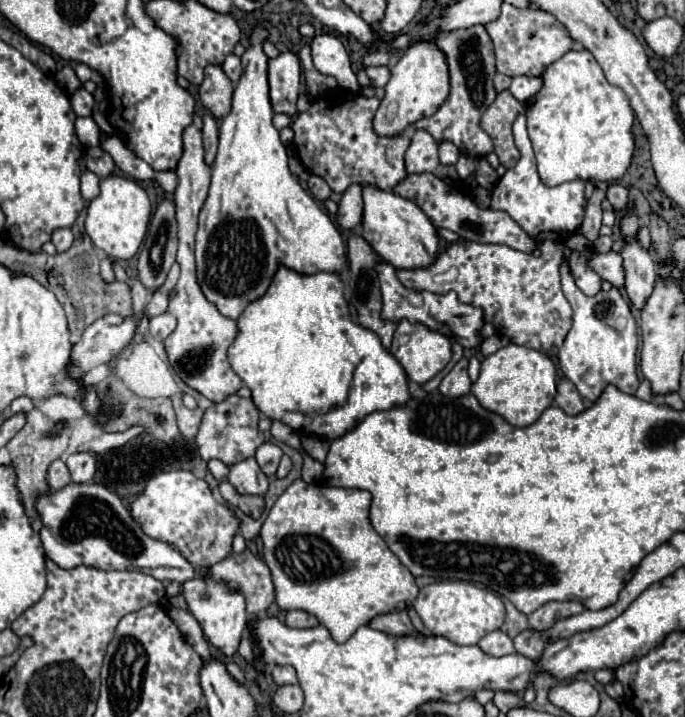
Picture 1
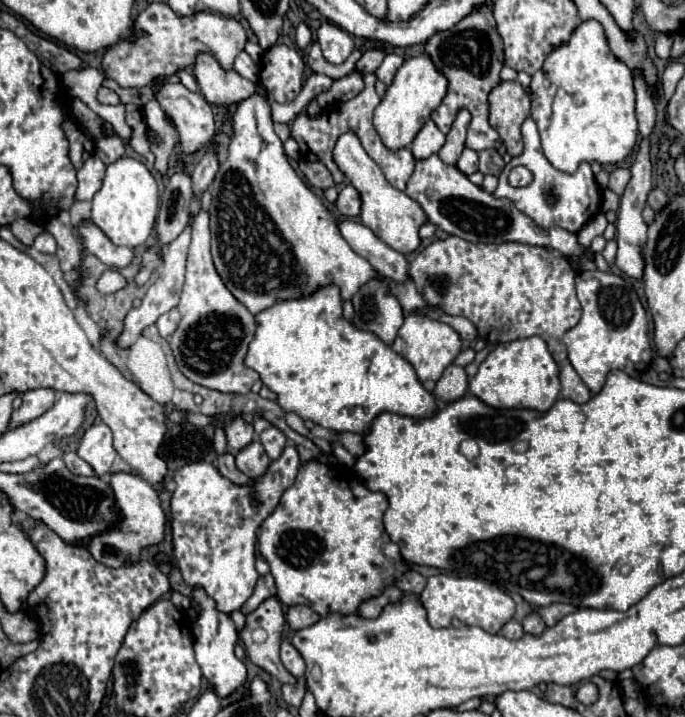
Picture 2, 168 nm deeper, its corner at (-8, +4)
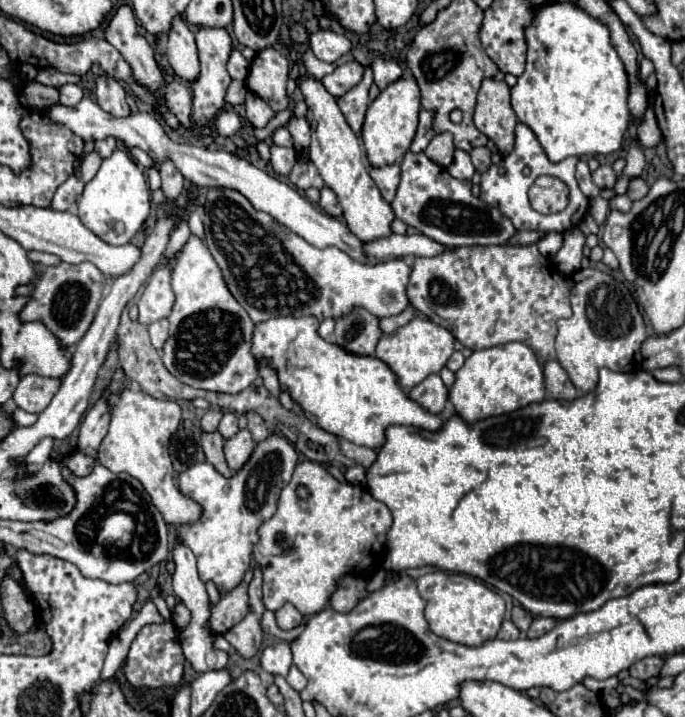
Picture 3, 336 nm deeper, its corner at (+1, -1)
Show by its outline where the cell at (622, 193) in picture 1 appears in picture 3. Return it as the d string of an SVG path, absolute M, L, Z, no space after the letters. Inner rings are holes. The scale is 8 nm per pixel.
M600 165L594 173L592 173L592 181L596 183L596 187L604 189L604 187L614 187L616 183L616 173L610 165Z

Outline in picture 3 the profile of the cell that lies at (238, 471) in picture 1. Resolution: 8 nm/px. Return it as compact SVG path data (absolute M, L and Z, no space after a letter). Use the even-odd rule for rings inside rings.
M248 429L238 431L234 437L224 441L224 455L228 461L228 467L232 471L238 471L238 467L242 467L242 463L246 463L246 459L250 457L250 451L254 449L254 439L250 435Z

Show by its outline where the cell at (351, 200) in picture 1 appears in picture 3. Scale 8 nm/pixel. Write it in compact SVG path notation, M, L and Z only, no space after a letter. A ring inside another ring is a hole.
M322 187L322 189L320 189L320 201L318 201L318 205L320 205L328 215L332 215L332 217L340 217L340 215L342 215L342 207L338 205L336 195L334 195L334 191L330 191L330 187Z

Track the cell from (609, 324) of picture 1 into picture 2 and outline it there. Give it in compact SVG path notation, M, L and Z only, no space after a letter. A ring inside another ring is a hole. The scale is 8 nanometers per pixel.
M599 270L577 272L575 284L583 314L579 324L563 336L563 342L569 350L569 362L575 372L593 394L603 388L611 370L621 370L633 378L639 378L649 368L653 350L649 344L647 314L633 286L621 276L605 274Z

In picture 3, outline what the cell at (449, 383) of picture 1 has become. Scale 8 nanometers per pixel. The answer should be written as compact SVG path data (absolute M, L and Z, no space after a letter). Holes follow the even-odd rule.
M430 375L422 383L412 387L408 391L408 397L418 405L422 405L426 411L438 415L448 401L448 389L444 387L440 375Z

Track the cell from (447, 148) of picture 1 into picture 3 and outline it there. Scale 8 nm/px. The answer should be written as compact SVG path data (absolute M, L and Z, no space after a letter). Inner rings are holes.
M438 133L438 135L434 135L430 145L424 149L424 153L430 159L434 159L434 163L438 163L440 167L448 167L452 163L452 155L454 155L452 135L450 133Z

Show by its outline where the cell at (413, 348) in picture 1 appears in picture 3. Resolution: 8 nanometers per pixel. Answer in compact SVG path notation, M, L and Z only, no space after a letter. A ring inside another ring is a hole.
M414 317L410 323L406 323L398 331L384 335L376 347L376 357L392 369L398 385L404 391L410 391L428 375L440 373L440 369L446 365L446 361L450 359L452 353L454 353L452 333L446 331L444 327L432 323L430 319L422 319L422 317Z

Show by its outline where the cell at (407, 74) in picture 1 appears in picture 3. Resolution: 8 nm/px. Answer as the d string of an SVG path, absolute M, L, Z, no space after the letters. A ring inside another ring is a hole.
M402 77L394 81L374 99L374 103L366 111L366 119L360 131L362 145L366 151L366 161L372 167L384 167L402 161L402 155L410 149L410 143L416 135L418 111L420 111L420 91L414 79L410 77Z

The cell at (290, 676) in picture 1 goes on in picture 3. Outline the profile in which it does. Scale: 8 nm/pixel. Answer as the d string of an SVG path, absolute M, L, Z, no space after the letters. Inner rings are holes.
M286 641L274 643L270 647L266 647L260 655L260 665L264 671L268 671L270 675L288 675L288 669L292 665L292 651L290 645Z

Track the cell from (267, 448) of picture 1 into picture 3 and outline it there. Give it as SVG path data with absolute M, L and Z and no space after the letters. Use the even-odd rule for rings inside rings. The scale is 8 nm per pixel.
M248 411L248 413L246 413L246 419L248 419L248 429L250 429L250 433L252 433L252 437L254 437L256 441L258 441L258 439L266 439L266 435L270 435L268 429L266 429L266 425L264 425L264 419L262 419L258 413Z

